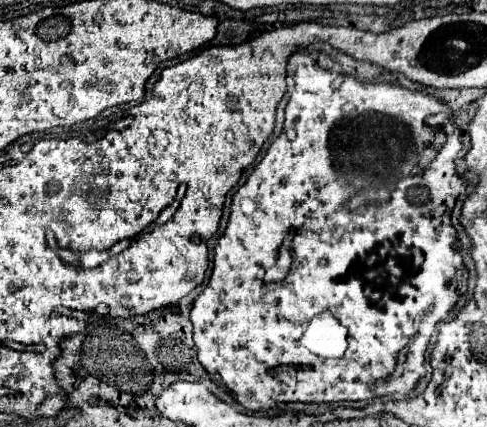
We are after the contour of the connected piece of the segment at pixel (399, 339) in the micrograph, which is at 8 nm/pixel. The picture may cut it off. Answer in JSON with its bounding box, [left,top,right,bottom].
[191,59,465,409]

